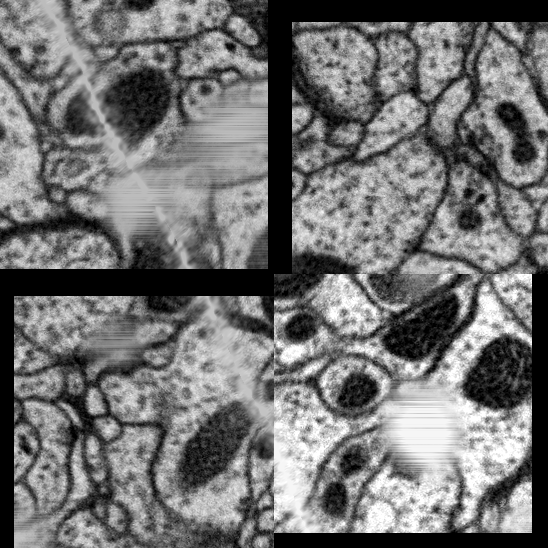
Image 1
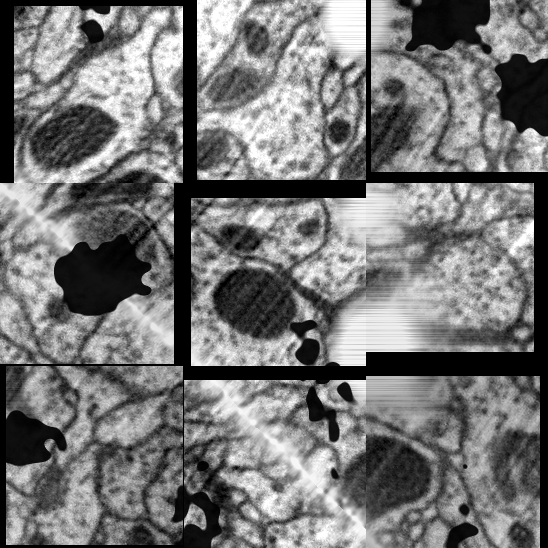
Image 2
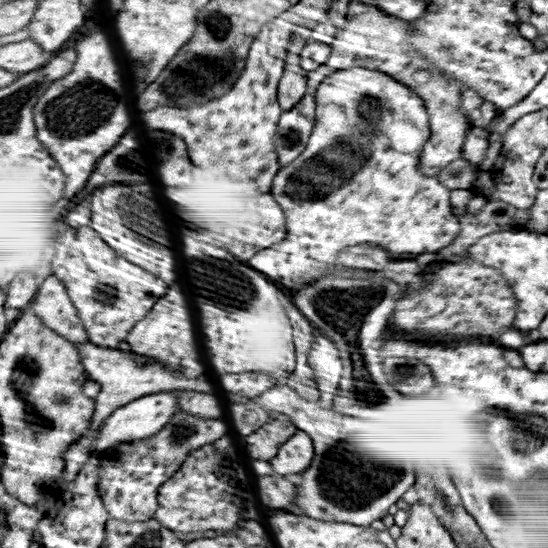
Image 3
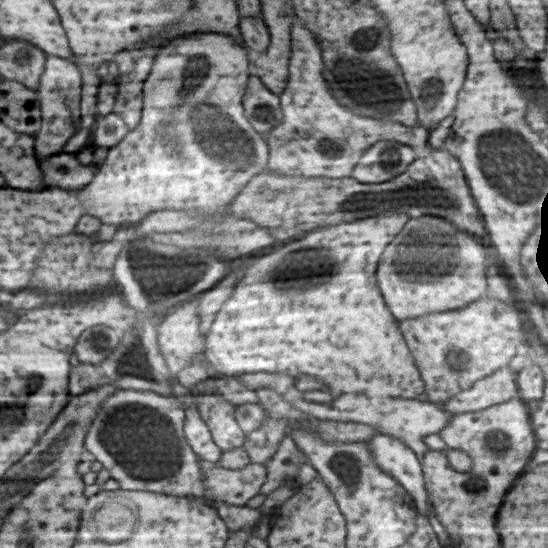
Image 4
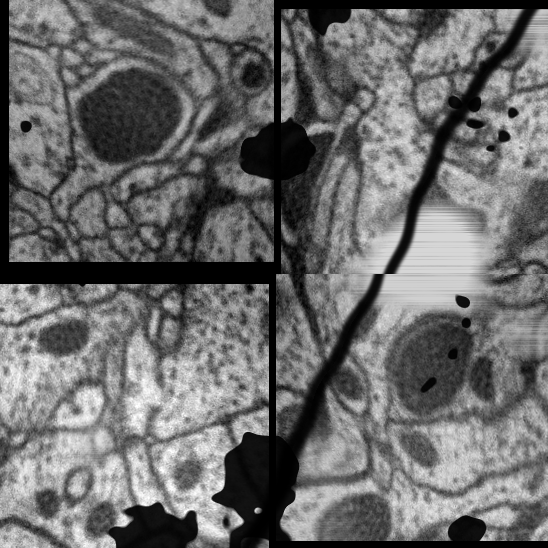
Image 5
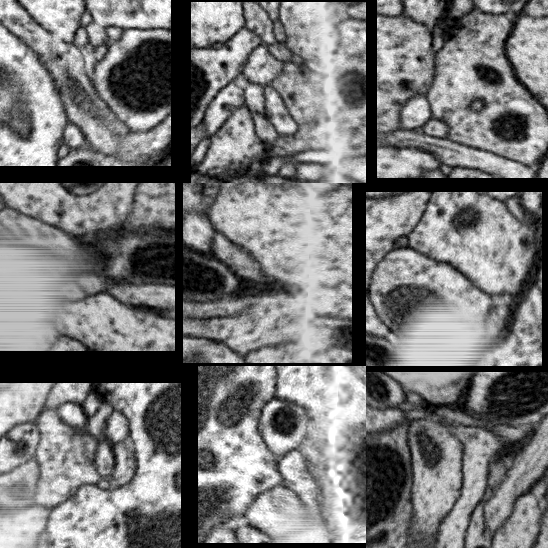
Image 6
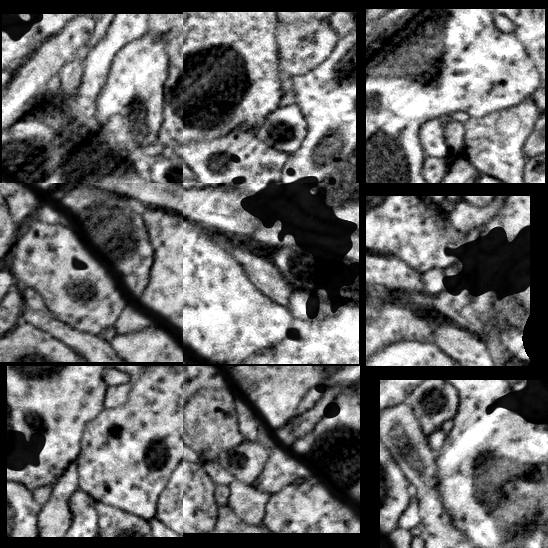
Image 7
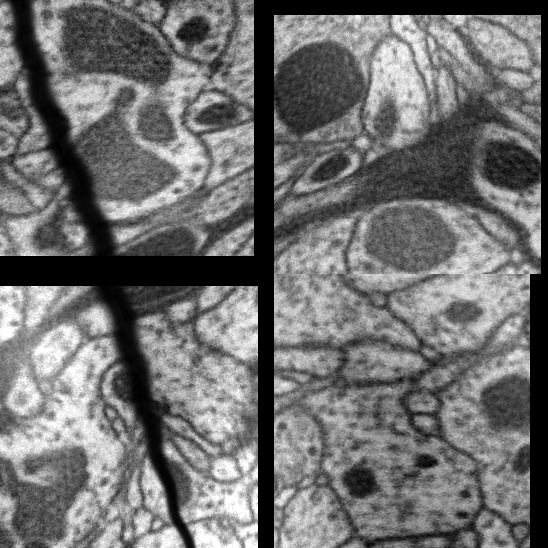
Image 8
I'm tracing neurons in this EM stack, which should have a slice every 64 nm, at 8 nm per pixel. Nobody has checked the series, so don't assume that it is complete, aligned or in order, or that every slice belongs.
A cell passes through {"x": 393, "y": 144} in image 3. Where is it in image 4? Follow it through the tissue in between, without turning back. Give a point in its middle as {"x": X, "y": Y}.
{"x": 190, "y": 146}

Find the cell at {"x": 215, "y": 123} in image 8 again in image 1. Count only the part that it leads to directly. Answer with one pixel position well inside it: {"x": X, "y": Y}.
{"x": 267, "y": 453}

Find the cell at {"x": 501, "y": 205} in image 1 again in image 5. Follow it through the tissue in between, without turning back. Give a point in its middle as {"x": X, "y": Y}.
{"x": 145, "y": 490}

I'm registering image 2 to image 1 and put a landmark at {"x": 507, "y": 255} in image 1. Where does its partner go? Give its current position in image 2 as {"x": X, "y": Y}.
{"x": 26, "y": 265}

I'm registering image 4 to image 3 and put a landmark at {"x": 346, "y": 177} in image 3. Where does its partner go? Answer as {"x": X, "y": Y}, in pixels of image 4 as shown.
{"x": 197, "y": 141}

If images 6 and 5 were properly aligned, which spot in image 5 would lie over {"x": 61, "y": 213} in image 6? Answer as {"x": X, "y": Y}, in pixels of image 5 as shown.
{"x": 285, "y": 81}

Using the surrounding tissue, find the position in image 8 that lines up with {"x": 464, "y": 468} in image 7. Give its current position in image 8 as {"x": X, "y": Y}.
{"x": 91, "y": 456}

